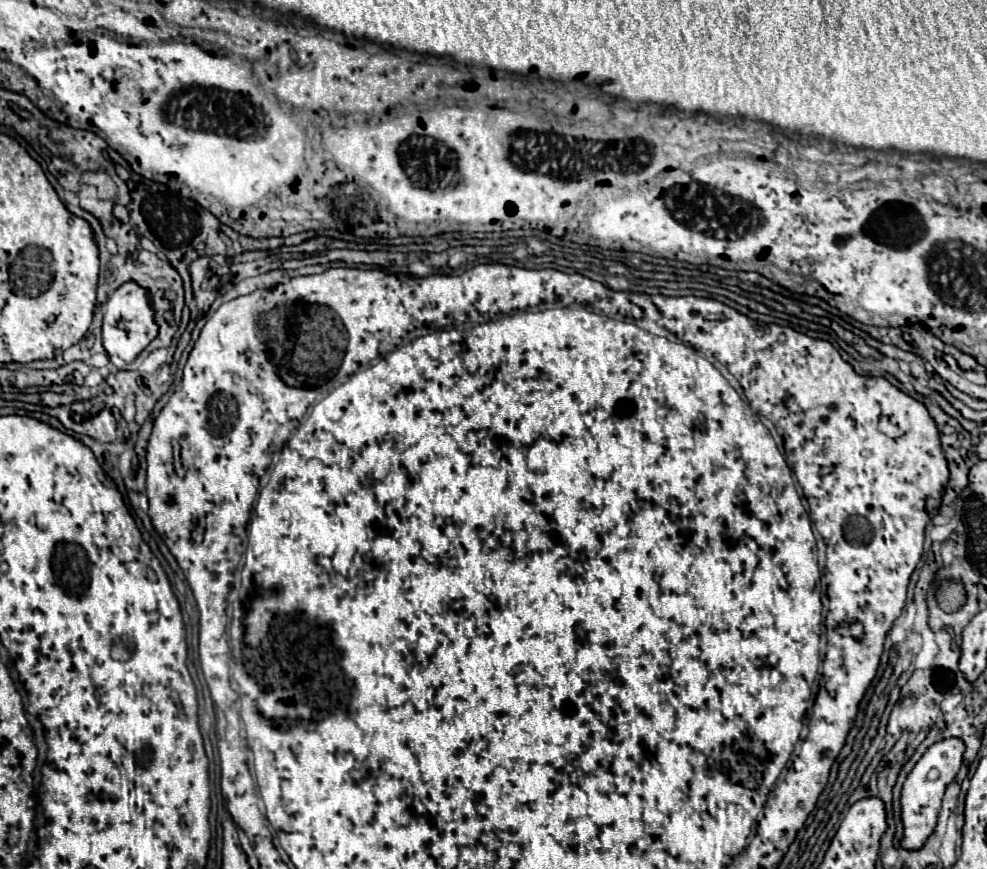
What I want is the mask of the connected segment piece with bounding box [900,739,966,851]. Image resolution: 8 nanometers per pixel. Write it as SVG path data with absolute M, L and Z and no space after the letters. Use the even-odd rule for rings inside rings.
M942 739L934 743L932 747L926 749L926 753L920 757L920 761L914 765L914 769L908 773L904 785L902 785L902 795L900 795L900 805L902 805L902 825L904 825L904 835L902 835L902 847L906 851L920 849L928 837L936 829L936 819L940 813L944 789L950 781L954 781L960 765L962 765L962 755L964 755L964 743L960 739Z

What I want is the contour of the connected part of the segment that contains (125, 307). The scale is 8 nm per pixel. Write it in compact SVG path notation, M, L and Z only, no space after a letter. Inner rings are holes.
M134 281L122 283L108 299L104 325L102 325L102 343L110 357L118 357L124 363L132 363L138 353L148 347L148 343L158 335L158 323L154 321L154 309L150 309L150 297Z

